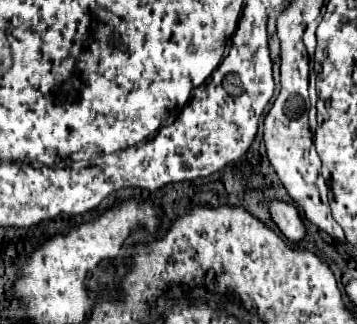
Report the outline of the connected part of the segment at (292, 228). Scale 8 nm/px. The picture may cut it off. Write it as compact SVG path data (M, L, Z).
M272 201L270 203L270 213L278 229L284 233L284 237L292 243L300 243L306 235L306 227L296 211L294 205L282 203L282 201Z

